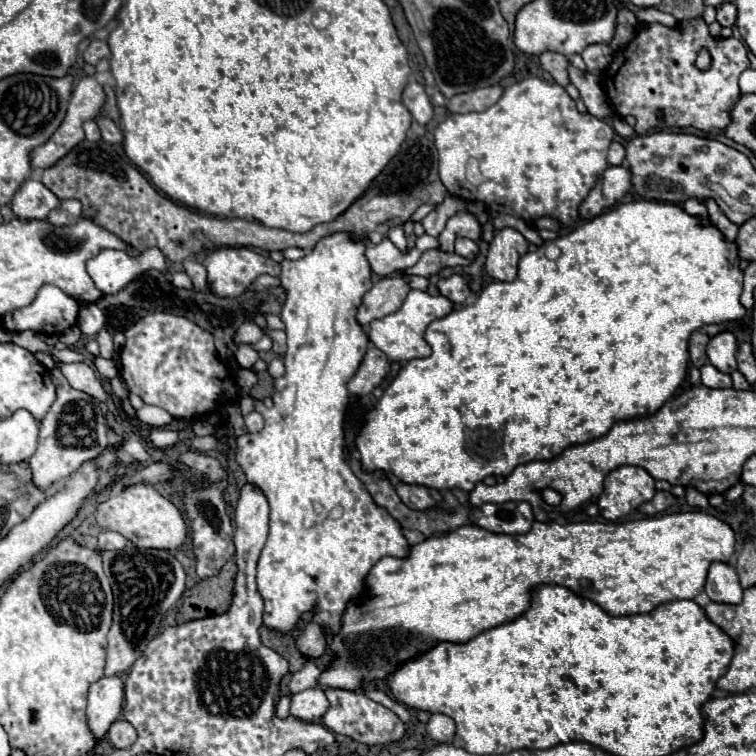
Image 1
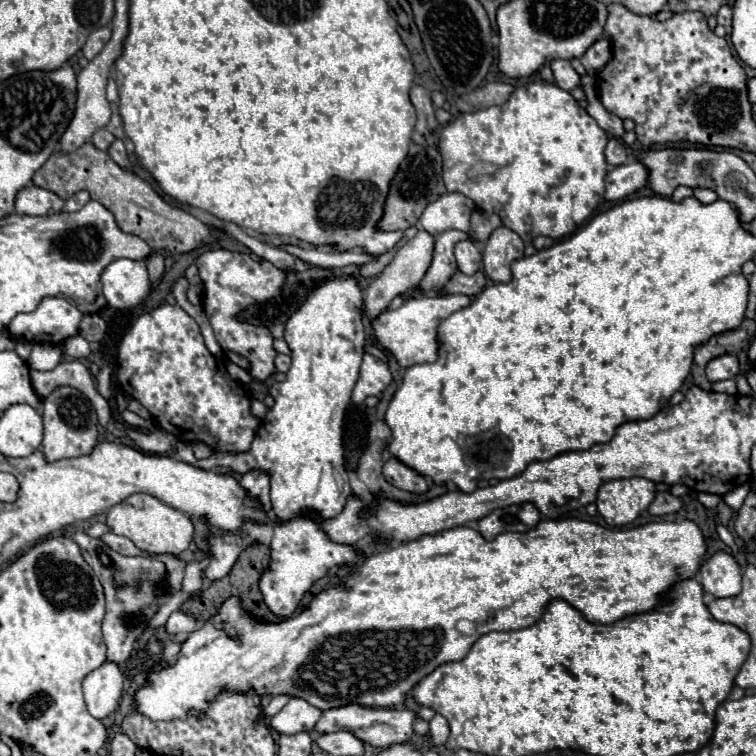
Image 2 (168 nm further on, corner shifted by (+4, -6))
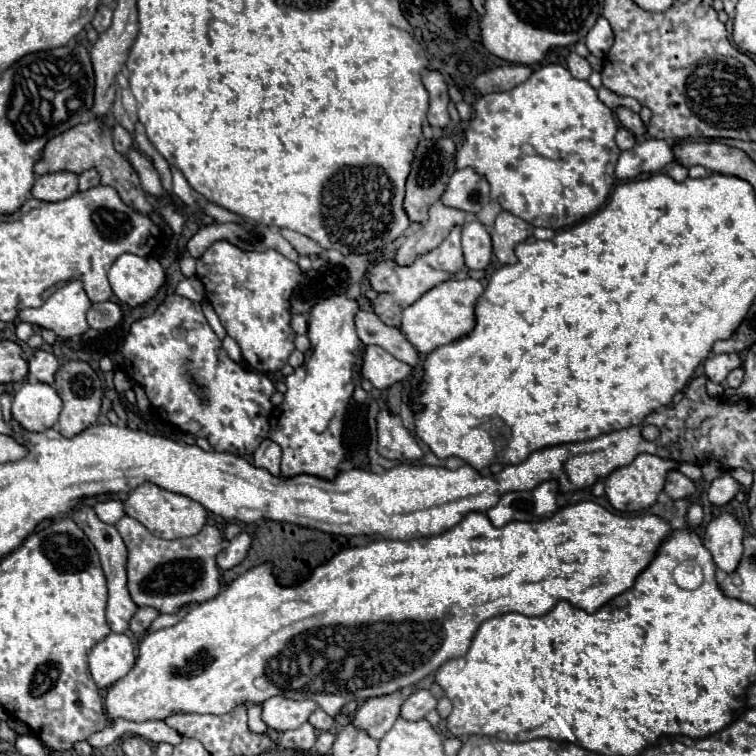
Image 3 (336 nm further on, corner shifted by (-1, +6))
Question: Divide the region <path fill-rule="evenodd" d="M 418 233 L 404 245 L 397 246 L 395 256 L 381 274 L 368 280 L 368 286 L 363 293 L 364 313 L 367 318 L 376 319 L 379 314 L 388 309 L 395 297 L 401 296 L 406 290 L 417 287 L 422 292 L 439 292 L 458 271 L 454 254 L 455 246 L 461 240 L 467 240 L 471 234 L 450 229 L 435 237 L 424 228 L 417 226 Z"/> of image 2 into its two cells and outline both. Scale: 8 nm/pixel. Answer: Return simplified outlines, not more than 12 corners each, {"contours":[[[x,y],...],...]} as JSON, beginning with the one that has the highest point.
{"contours":[[[417,226],[381,274],[368,280],[364,313],[376,319],[420,284],[435,237]],[[450,229],[435,236],[433,260],[418,284],[439,292],[458,271],[455,246],[471,234]]]}

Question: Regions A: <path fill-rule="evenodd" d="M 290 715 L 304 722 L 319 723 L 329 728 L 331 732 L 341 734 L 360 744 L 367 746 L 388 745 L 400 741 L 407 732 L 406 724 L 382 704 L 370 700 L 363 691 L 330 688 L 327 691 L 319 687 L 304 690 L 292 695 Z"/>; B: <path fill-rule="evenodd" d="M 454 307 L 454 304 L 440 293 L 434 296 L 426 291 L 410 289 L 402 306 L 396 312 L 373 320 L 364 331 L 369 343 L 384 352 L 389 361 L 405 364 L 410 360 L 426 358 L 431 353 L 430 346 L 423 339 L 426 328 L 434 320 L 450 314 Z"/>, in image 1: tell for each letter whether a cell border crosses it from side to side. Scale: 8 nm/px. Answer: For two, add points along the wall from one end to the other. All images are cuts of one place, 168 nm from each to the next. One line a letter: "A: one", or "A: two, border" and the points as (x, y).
A: two, border (325, 691), (328, 706), (320, 719), (321, 721)
B: one

